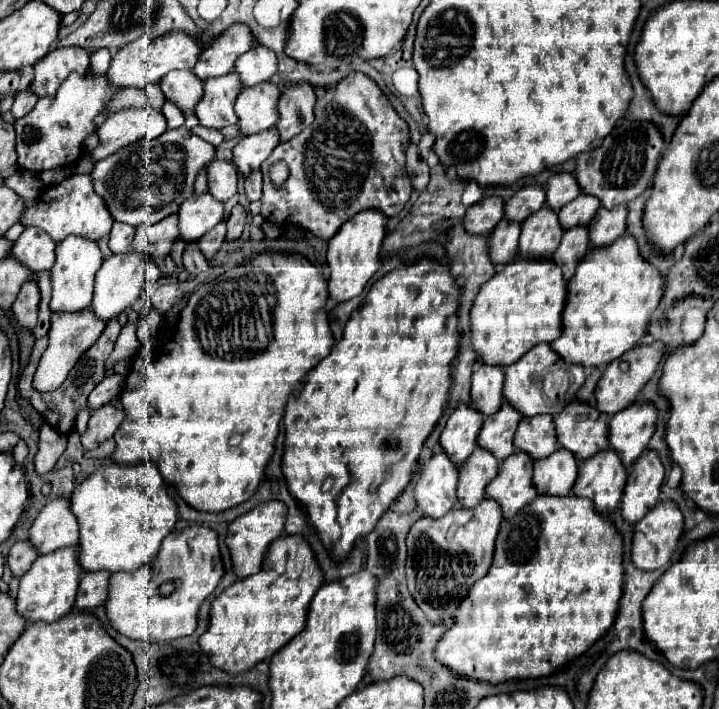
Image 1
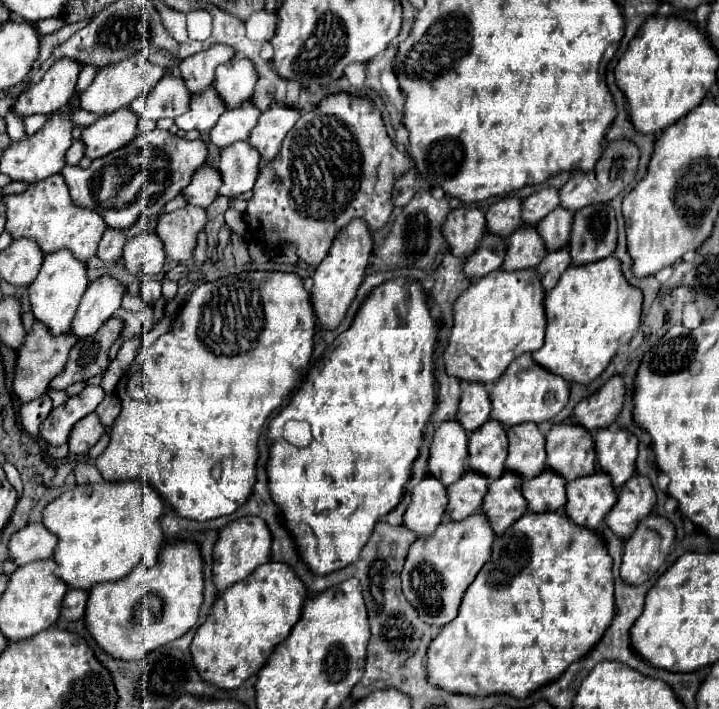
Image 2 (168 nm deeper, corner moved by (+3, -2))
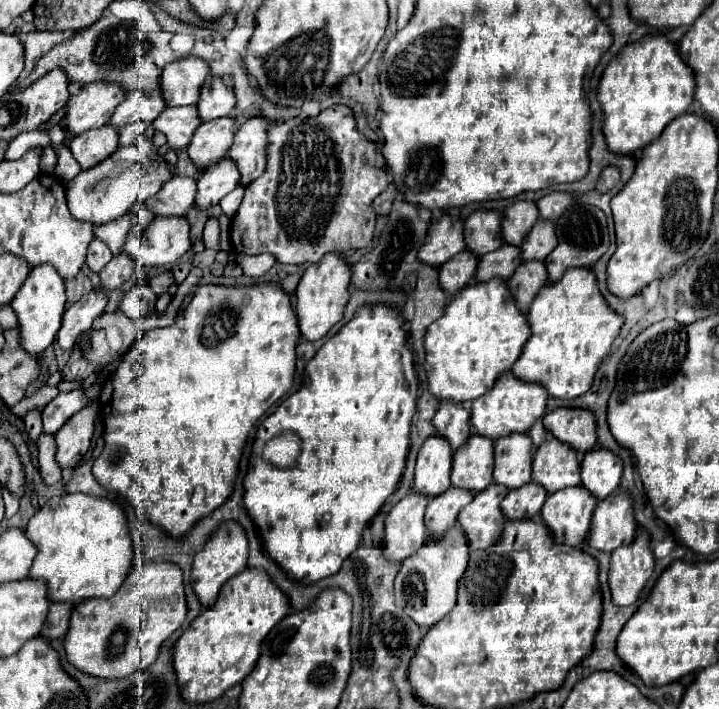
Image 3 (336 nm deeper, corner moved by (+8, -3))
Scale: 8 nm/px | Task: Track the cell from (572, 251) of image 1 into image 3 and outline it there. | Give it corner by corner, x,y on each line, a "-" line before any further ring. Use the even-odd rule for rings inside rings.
524,261
508,281
512,295
522,313
528,313
528,305
534,301
540,287
548,283
548,271
544,269
544,261

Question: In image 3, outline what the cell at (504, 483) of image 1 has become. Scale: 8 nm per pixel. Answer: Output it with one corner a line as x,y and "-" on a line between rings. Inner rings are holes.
492,483
460,511
458,521
472,549
488,549
488,545
494,545
500,539
506,523
506,515
500,503
508,495
508,491
510,489
504,489
504,485

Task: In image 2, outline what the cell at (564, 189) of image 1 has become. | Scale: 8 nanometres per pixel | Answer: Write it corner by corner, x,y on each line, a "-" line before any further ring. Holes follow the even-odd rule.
543,188
521,202
521,220
527,226
535,226
553,208
559,206
559,194
555,188

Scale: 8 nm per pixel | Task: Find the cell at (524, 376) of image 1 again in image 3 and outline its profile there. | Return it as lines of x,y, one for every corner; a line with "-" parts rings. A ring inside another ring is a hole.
512,371
504,373
504,377
498,377
496,385
480,399
472,401
470,405
470,425
476,429
476,433
498,439
502,435
510,433
528,433
528,429
544,415
548,391
540,383
528,383
522,379
516,379

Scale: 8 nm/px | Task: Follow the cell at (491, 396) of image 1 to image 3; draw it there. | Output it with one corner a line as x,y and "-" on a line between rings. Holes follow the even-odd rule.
442,401
438,413
434,415
434,427
438,435
446,437
456,451
472,433
472,429
468,429
466,405
456,405
456,401

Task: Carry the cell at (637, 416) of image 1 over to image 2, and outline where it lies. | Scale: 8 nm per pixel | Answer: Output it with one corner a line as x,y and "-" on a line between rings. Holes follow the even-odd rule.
617,426
597,430
591,436
595,442
599,470
611,476
615,488
621,488
635,474
637,438

